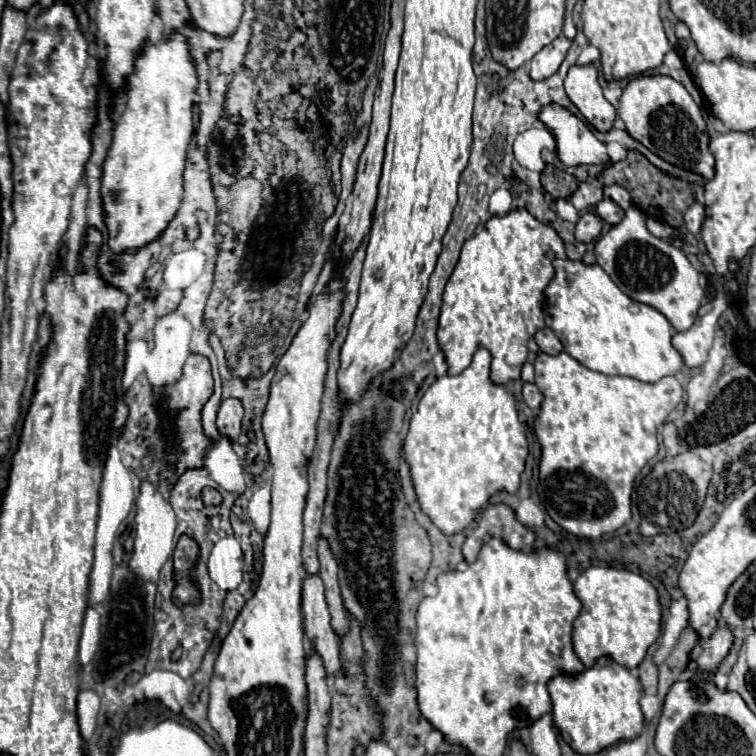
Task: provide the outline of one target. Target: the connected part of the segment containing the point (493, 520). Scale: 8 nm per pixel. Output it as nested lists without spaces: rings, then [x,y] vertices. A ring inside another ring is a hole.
[[[491,504],[483,512],[479,526],[469,538],[473,538],[477,546],[481,546],[483,542],[487,542],[487,534],[503,538],[515,550],[531,550],[535,542],[533,530],[523,526],[515,518],[515,512],[505,504]]]

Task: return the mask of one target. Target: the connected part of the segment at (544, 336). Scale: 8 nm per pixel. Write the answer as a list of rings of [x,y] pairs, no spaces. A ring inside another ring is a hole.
[[[551,328],[539,330],[539,332],[535,334],[535,342],[539,344],[541,352],[545,352],[545,354],[561,354],[561,352],[563,352],[563,344],[561,344],[561,340],[553,334]]]

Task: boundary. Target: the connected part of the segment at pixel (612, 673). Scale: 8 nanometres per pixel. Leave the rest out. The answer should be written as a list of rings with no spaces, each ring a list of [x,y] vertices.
[[[601,656],[591,668],[579,674],[557,674],[549,680],[553,702],[553,722],[561,738],[577,754],[597,754],[619,740],[637,738],[643,730],[643,712],[639,700],[643,696],[641,682],[609,656]]]

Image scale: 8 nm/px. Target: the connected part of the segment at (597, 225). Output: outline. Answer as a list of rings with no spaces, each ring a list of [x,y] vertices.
[[[583,214],[577,222],[577,228],[575,228],[575,238],[579,242],[585,242],[585,244],[591,244],[597,236],[601,234],[601,218],[595,216],[595,214]]]

